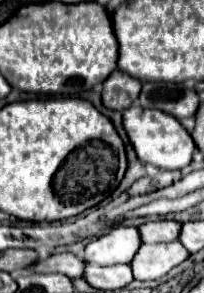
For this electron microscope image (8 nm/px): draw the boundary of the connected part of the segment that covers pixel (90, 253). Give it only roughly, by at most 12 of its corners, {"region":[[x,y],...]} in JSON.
{"region":[[113,227],[85,247],[85,263],[131,263],[135,227]]}

